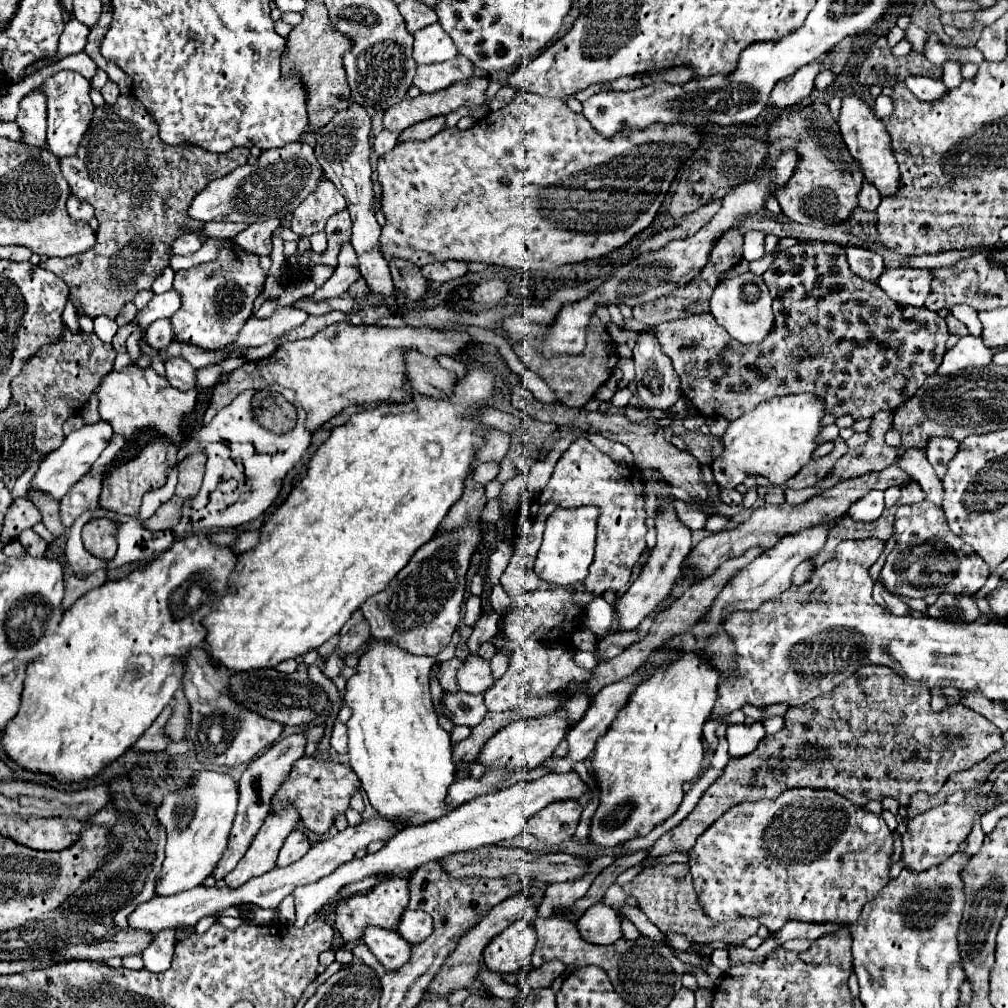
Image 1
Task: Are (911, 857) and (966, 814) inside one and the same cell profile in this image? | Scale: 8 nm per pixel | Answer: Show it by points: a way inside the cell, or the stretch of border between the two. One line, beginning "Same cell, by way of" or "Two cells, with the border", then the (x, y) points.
Same cell, by way of (919, 851), (927, 832), (955, 823)

